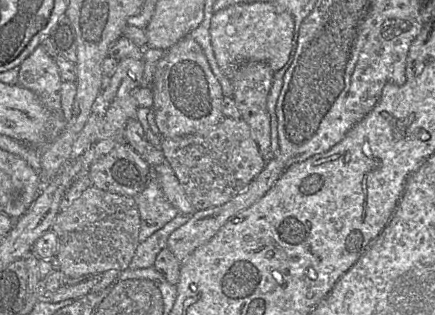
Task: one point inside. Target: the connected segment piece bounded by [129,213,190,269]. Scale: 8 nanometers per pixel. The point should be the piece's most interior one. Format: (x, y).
(147, 251)

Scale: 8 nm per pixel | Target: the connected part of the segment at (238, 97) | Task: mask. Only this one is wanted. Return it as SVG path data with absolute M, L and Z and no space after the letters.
M246 62L241 64L232 74L232 98L243 119L250 127L259 150L267 162L273 158L271 150L271 118L267 100L273 83L274 71L264 62Z

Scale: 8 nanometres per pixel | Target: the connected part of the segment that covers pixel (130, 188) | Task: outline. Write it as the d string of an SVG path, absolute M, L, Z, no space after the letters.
M125 142L91 164L91 186L123 196L134 197L144 190L150 166Z

